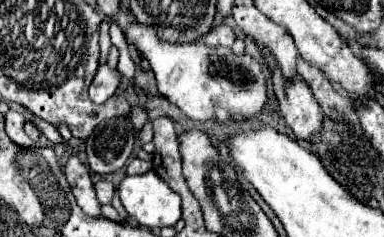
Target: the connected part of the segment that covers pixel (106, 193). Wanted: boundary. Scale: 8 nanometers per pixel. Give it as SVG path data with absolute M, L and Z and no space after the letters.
M97 182L95 184L95 192L97 192L97 198L99 198L101 204L109 204L113 200L115 186L111 182Z

